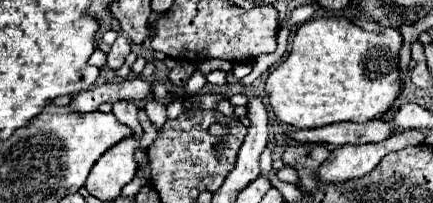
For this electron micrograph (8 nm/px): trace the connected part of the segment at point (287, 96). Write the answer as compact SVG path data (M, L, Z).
M314 17L302 23L294 35L292 51L288 59L278 65L266 81L266 91L270 95L270 105L282 123L290 123L298 129L324 127L338 121L370 121L386 113L398 99L400 65L398 53L402 47L402 35L392 27L378 27L378 31L366 31L358 27L348 17Z

